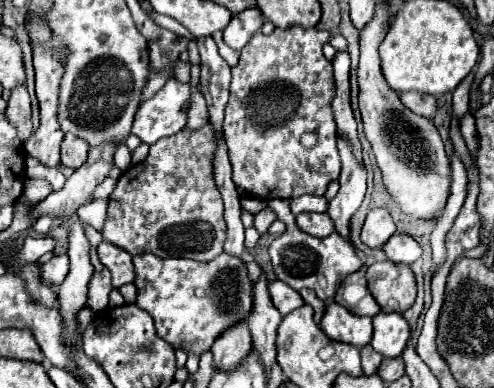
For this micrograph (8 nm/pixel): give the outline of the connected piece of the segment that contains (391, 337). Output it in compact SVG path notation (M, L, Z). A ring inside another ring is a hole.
M378 312L374 318L372 348L386 358L400 356L410 338L410 326L402 314Z

